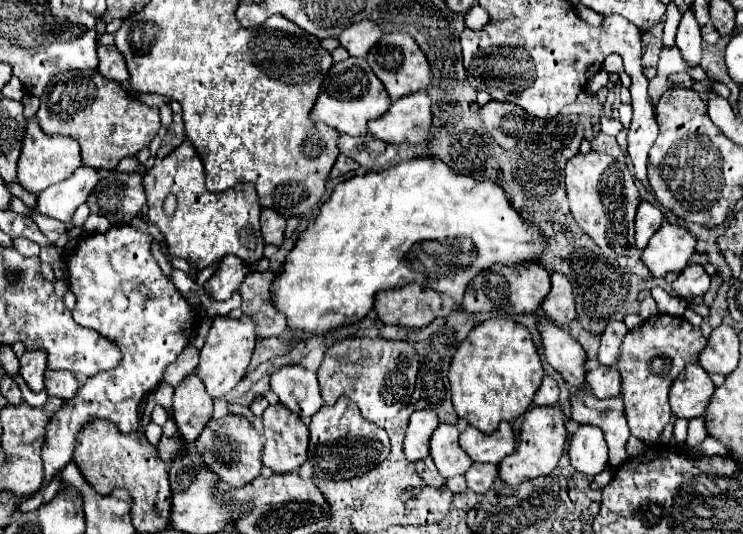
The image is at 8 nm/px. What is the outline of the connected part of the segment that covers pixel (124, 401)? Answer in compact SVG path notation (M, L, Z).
M119 224L103 234L83 236L75 250L65 256L69 288L77 298L73 320L115 342L123 358L113 370L87 378L77 394L65 400L49 420L43 438L45 444L41 446L45 484L71 462L73 440L85 420L93 420L93 416L107 418L121 434L135 432L139 428L139 406L143 398L161 384L165 368L177 360L191 340L197 312L179 294L173 282L163 276L151 254L151 242L151 234Z

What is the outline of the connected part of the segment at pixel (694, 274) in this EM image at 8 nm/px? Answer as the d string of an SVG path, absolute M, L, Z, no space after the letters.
M687 264L677 280L671 284L675 296L679 298L689 298L689 296L703 296L709 290L709 276L703 270L701 264Z

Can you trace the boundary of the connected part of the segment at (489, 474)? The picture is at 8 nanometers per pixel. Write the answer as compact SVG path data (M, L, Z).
M473 464L473 468L465 472L465 480L467 480L467 488L471 488L473 492L485 492L497 480L497 466Z

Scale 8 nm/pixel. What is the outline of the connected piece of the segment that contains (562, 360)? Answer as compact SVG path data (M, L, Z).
M543 316L537 318L537 330L541 334L545 360L573 390L585 388L585 350L581 344L567 330L555 326Z

